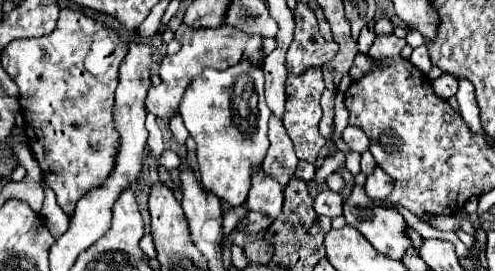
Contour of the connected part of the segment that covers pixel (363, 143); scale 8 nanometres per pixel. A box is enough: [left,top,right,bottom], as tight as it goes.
[342,125,370,153]

